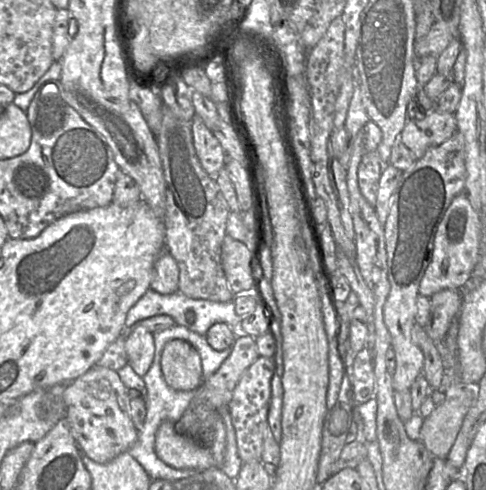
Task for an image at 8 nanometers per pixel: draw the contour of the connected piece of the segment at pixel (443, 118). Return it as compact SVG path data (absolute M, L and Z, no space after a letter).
M434 110L422 120L407 120L400 140L415 157L422 158L428 150L447 141L457 131L455 113Z

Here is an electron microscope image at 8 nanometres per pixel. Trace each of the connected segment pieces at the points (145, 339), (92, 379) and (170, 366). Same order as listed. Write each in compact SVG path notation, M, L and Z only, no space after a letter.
M143 326L129 328L129 332L124 332L125 350L128 358L128 364L141 377L143 377L150 369L155 353L155 344L153 333Z
M96 365L65 385L63 400L70 432L81 452L97 463L111 461L137 441L138 431L129 413L127 391L118 371Z
M182 339L166 343L162 351L161 370L166 383L178 391L197 390L204 380L199 353Z

